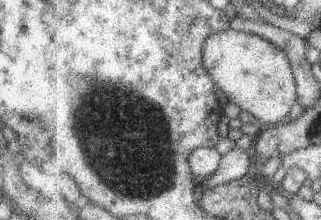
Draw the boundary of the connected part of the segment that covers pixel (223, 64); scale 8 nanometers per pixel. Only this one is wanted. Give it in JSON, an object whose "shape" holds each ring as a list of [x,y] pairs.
{"shape":[[[232,29],[214,35],[207,42],[204,62],[230,101],[253,114],[264,128],[288,121],[295,104],[300,103],[296,68],[288,52],[260,35]]]}

